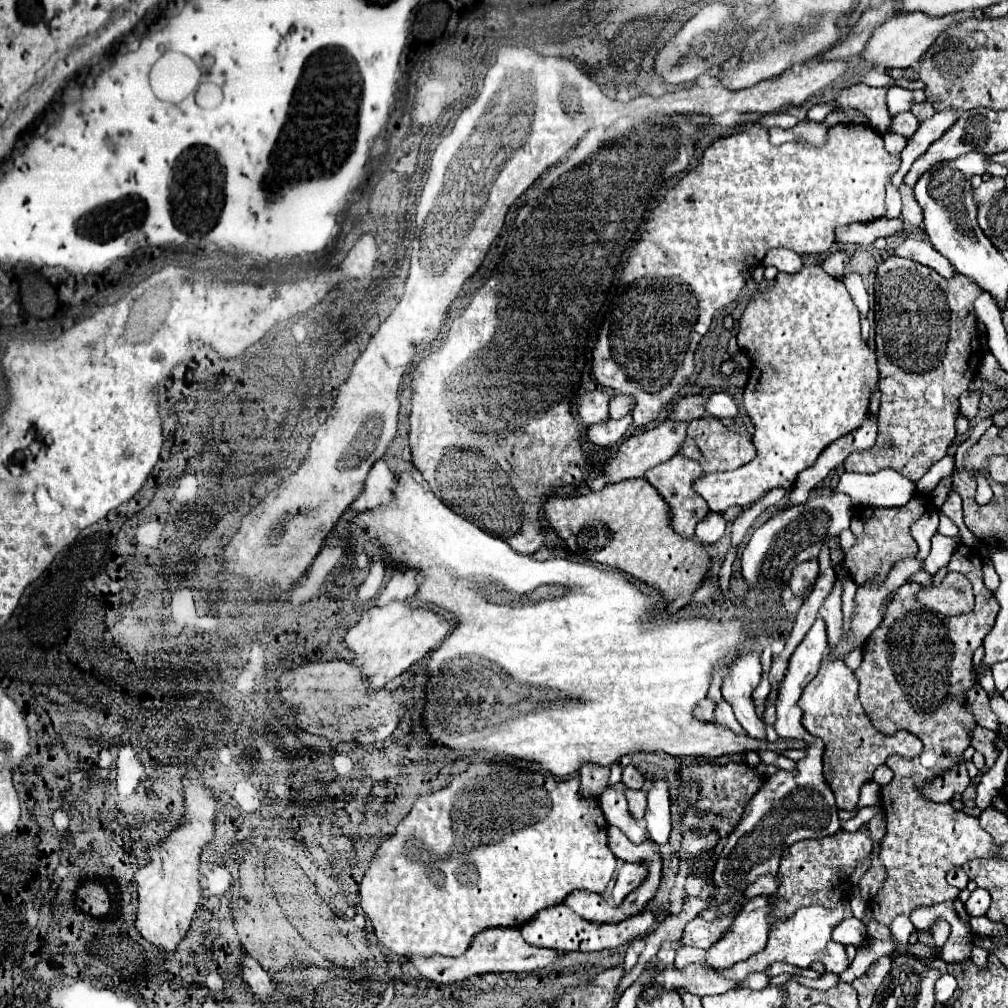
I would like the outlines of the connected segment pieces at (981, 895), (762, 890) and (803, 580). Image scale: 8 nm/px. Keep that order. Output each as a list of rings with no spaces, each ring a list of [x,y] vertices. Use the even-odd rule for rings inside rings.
[[[975,889],[965,903],[965,911],[969,915],[975,915],[975,917],[985,915],[987,907],[989,907],[989,893],[985,889]]]
[[[761,875],[754,883],[747,887],[745,890],[745,899],[747,900],[762,895],[769,896],[777,890],[778,886],[779,882],[776,876]]]
[[[807,561],[807,563],[801,563],[799,567],[795,567],[791,583],[789,583],[793,597],[803,597],[807,593],[807,589],[815,583],[817,575],[819,575],[817,561]]]

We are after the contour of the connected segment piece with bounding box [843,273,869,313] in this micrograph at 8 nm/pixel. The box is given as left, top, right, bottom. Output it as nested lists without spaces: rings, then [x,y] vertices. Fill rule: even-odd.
[[[847,273],[847,275],[843,277],[843,283],[845,283],[851,299],[855,301],[857,309],[859,309],[861,313],[867,313],[867,311],[869,311],[869,297],[867,297],[867,291],[865,291],[865,287],[863,287],[863,281],[862,278],[859,277],[859,273]]]

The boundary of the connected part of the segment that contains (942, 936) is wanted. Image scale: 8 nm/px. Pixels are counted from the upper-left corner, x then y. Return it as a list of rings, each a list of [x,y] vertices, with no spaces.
[[[937,919],[937,921],[931,925],[929,933],[931,933],[931,937],[933,937],[933,947],[935,947],[935,949],[941,949],[949,937],[949,924],[945,920]]]

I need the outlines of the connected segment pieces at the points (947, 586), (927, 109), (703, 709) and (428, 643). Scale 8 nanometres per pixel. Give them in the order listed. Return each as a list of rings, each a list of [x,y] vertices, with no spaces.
[[[961,573],[945,575],[939,587],[923,587],[915,597],[921,605],[943,615],[961,615],[973,609],[973,589]]]
[[[927,102],[914,103],[911,108],[911,113],[918,119],[919,122],[923,122],[935,114],[935,109],[933,109],[933,106]]]
[[[703,699],[703,701],[693,709],[693,715],[695,715],[697,719],[703,719],[703,721],[715,721],[715,719],[713,719],[713,709],[715,709],[715,701]]]
[[[389,603],[387,607],[373,607],[373,609],[363,611],[359,623],[347,631],[345,645],[351,651],[349,661],[359,667],[359,673],[367,681],[369,689],[381,689],[381,687],[385,687],[385,683],[389,683],[391,679],[409,671],[411,665],[421,661],[423,657],[427,657],[427,653],[431,653],[449,631],[451,631],[451,625],[441,615],[437,615],[425,607],[411,607],[409,603]]]

